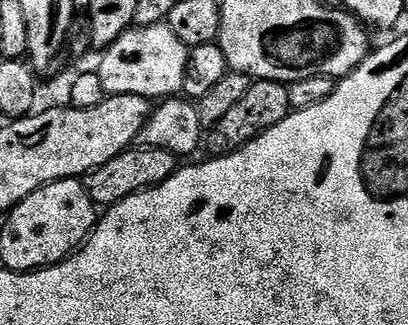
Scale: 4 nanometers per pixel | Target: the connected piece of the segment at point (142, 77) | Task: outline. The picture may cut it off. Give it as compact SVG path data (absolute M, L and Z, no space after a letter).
M167 23L130 28L109 49L103 50L104 66L99 66L98 72L105 94L142 95L149 99L177 96L184 87L189 52Z

